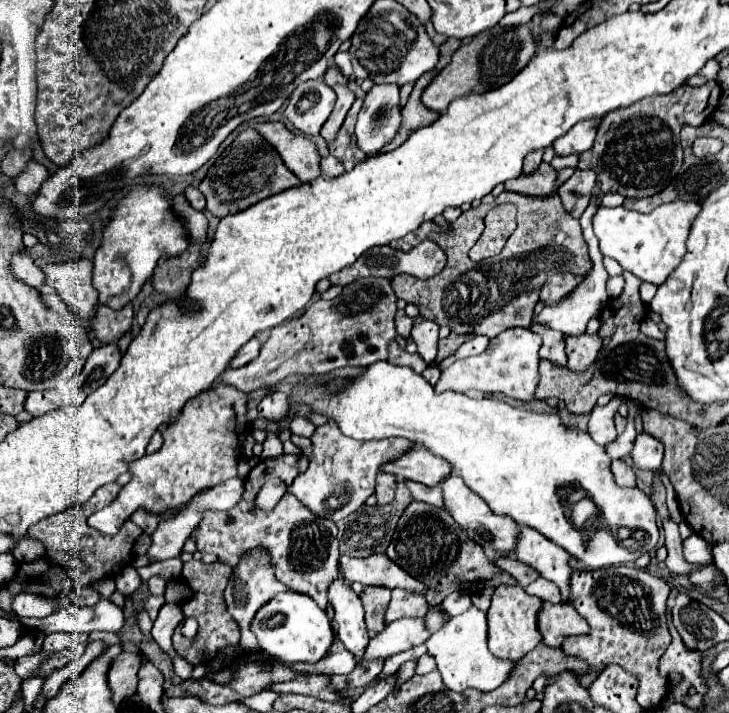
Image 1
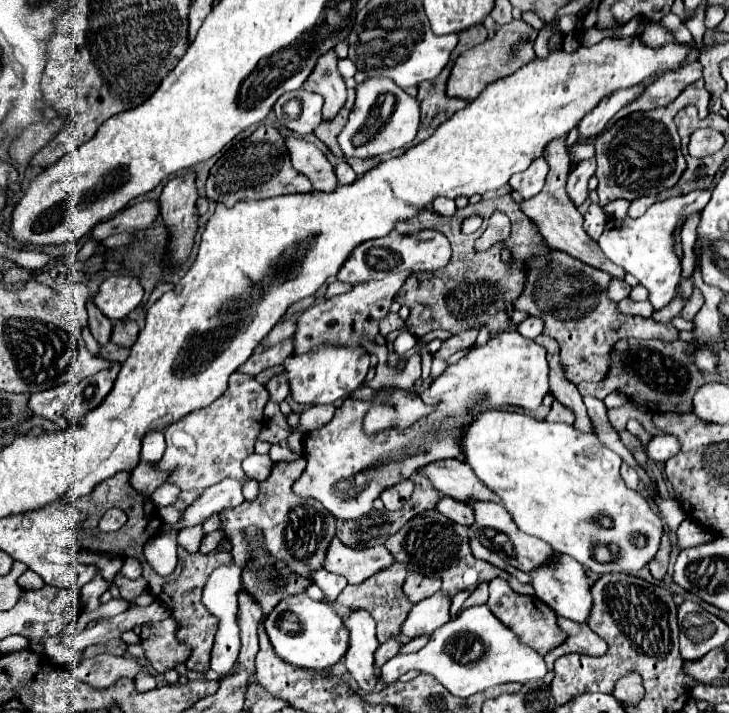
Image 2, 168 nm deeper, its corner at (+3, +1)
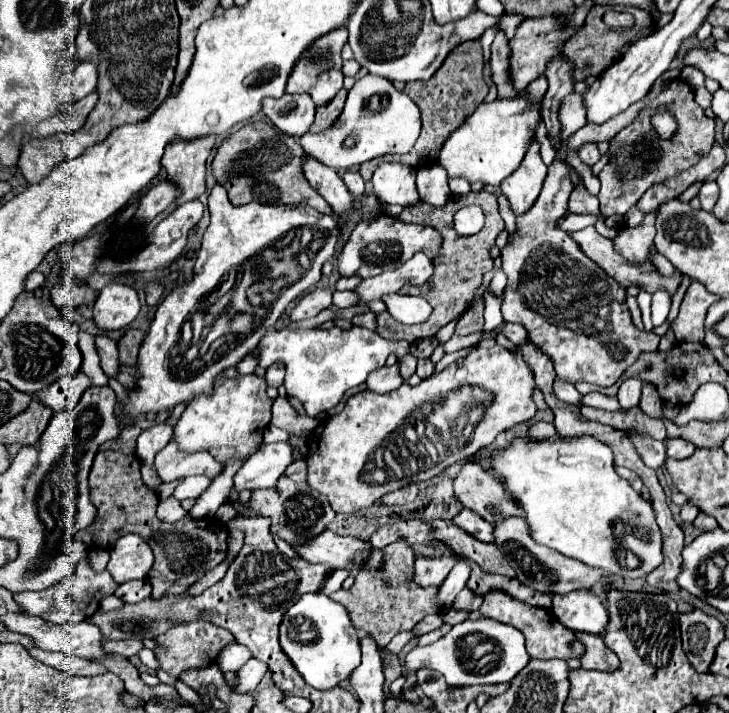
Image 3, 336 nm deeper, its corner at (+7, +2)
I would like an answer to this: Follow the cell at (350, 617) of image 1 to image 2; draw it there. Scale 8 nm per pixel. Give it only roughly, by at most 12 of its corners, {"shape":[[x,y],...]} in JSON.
{"shape":[[365,611],[345,621],[345,667],[363,691],[379,683],[375,621]]}

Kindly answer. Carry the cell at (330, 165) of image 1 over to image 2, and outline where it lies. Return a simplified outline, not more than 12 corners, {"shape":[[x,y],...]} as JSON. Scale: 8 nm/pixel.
{"shape":[[339,163],[335,167],[341,185],[351,185],[357,173],[349,163]]}

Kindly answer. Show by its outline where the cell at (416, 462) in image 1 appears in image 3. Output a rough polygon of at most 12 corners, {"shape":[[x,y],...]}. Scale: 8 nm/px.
{"shape":[[475,462],[461,466],[453,490],[489,522],[521,516],[501,480]]}

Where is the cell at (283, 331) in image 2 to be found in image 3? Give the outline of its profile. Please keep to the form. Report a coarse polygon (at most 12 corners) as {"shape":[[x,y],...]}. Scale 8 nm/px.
{"shape":[[315,290],[293,308],[293,322],[331,306],[331,290]]}

